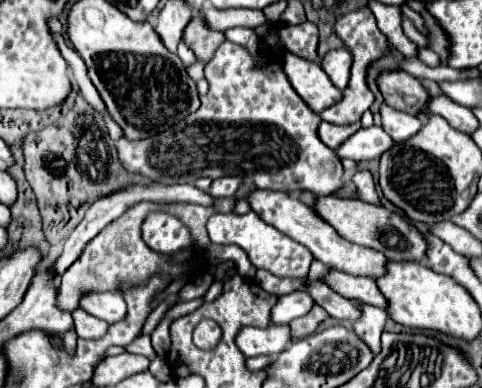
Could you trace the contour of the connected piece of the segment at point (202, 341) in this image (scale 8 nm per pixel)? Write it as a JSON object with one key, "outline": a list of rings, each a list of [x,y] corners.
{"outline":[[[202,320],[198,324],[198,328],[194,328],[194,344],[198,348],[212,348],[220,340],[220,334],[222,334],[222,330],[216,322]]]}

